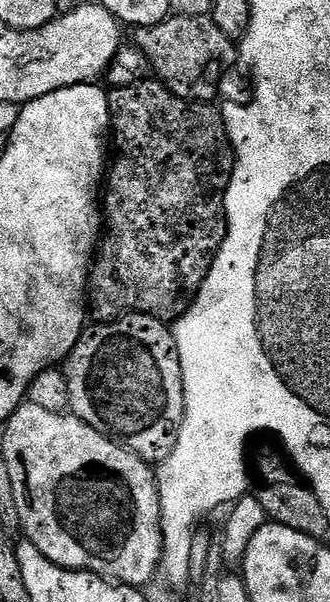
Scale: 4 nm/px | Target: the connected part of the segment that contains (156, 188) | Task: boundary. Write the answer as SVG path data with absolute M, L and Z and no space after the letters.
M146 77L137 84L128 85L125 88L112 87L107 91L107 100L109 101L109 113L111 114L111 130L110 134L113 136L113 162L109 167L109 174L105 179L105 234L101 239L101 246L97 251L97 258L94 260L93 266L89 272L89 311L92 316L96 315L96 320L99 323L110 323L114 320L123 318L124 315L152 315L154 319L161 319L164 321L174 321L182 319L184 315L188 314L189 308L196 302L201 285L205 281L205 277L209 273L209 269L213 265L213 261L217 257L217 253L221 249L221 245L227 236L227 190L229 189L229 181L231 174L235 172L235 150L231 147L231 138L227 132L227 126L223 120L222 110L218 106L212 105L207 101L192 101L189 99L182 99L177 97L164 83L160 83L154 77Z

